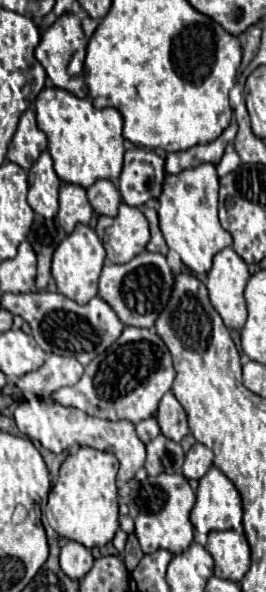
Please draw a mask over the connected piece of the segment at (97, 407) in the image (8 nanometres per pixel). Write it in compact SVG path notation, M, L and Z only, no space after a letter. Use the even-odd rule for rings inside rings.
M127 326L123 330L123 334L105 350L105 354L95 356L87 366L85 366L85 374L81 376L81 380L75 386L67 386L57 390L55 394L51 394L47 400L55 400L61 402L63 406L75 406L83 412L87 412L89 416L95 418L105 418L105 420L129 420L133 424L147 420L151 416L155 416L159 400L163 398L165 392L171 390L171 384L175 380L175 368L171 362L171 352L167 350L165 342L159 338L159 334L155 334L155 330L147 330L147 328L135 328L135 326Z

